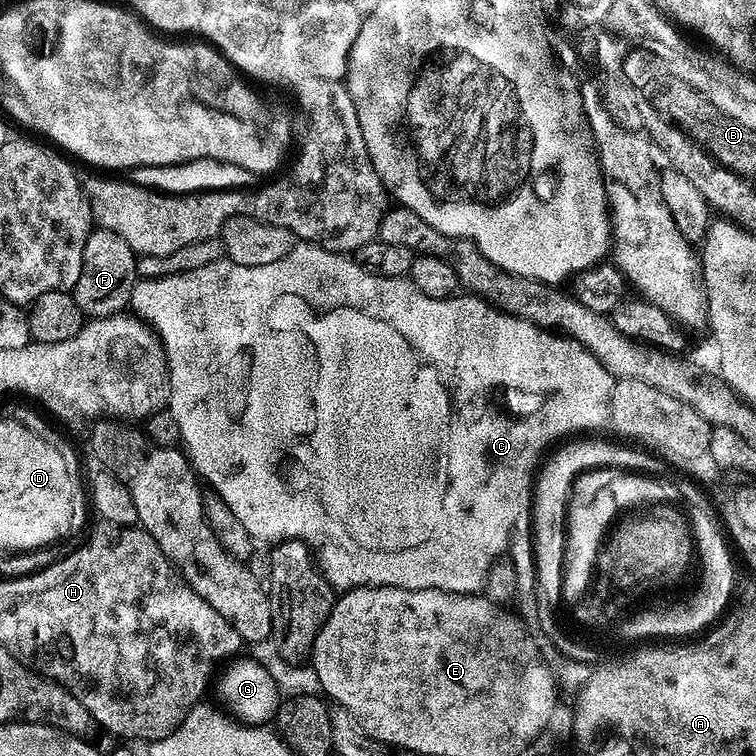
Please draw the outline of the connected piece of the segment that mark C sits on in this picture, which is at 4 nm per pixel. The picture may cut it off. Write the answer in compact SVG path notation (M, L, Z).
M293 243L292 249L286 254L286 258L278 258L278 262L266 262L266 266L242 266L233 260L219 258L208 265L198 267L198 269L173 272L168 276L150 279L137 279L132 291L130 308L135 315L152 325L164 346L164 357L168 360L168 403L166 409L178 422L183 451L192 467L196 469L197 477L207 487L209 484L210 487L208 488L219 495L227 506L230 506L231 513L238 518L239 522L242 522L253 541L301 540L305 548L311 551L316 567L324 573L330 586L341 593L348 592L351 588L401 588L402 590L430 590L433 588L443 592L453 592L459 596L479 593L491 563L505 555L504 547L507 546L508 539L512 536L512 527L515 526L516 519L523 512L525 515L531 509L534 473L545 455L546 449L544 450L544 447L547 444L550 444L549 446L555 445L573 434L587 433L589 431L587 428L600 428L603 424L605 427L609 423L608 407L612 397L614 378L580 344L575 344L572 340L559 334L546 332L517 316L499 312L485 300L479 300L478 297L471 294L453 294L446 300L426 298L426 294L422 294L422 290L415 288L411 280L403 276L398 278L375 276L367 272L361 264L356 263L355 259L349 258L345 253L331 252L325 248L320 248L317 244Z

